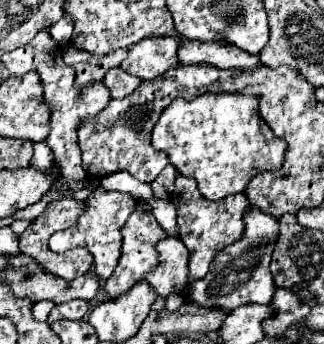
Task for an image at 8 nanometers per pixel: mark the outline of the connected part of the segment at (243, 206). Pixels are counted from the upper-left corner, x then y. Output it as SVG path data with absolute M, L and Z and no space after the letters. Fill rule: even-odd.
M176 174L174 182L174 192L170 196L172 204L176 206L178 212L178 228L180 228L180 240L184 246L190 250L190 282L202 278L208 272L208 264L212 262L214 254L232 244L238 242L244 234L244 214L250 210L248 198L240 192L234 196L228 196L220 202L208 202L204 196L198 192L198 186L192 178L186 178L182 174Z

